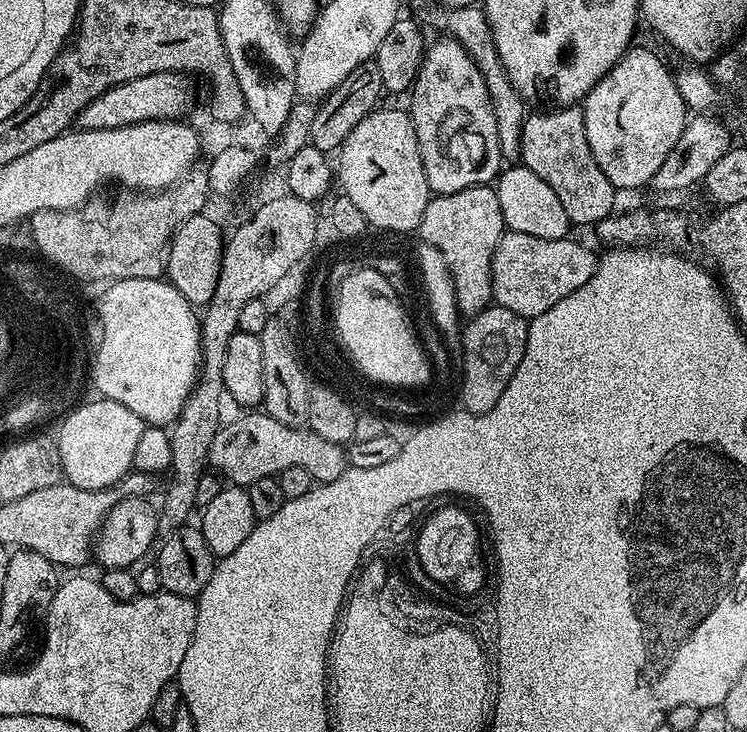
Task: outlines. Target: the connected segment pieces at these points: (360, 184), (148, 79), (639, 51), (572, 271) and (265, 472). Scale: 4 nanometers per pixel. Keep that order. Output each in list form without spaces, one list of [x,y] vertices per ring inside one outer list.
[[[385,106],[377,107],[372,111],[369,116],[362,118],[362,122],[358,122],[358,126],[354,126],[354,130],[350,130],[350,134],[346,138],[346,142],[339,148],[338,157],[340,156],[340,164],[338,160],[338,184],[342,187],[343,195],[350,198],[350,202],[354,202],[354,206],[358,206],[358,210],[362,210],[362,214],[369,222],[369,225],[373,229],[385,228],[388,232],[408,232],[411,230],[419,229],[420,219],[422,214],[426,210],[430,199],[430,189],[426,182],[426,174],[424,173],[424,167],[422,166],[422,158],[420,157],[420,147],[418,146],[418,138],[416,137],[416,131],[412,125],[411,115],[407,111],[399,112],[396,108],[384,108]]]
[[[159,72],[122,82],[94,98],[76,115],[75,127],[80,130],[114,130],[127,124],[147,120],[175,120],[187,117],[188,80],[184,72]]]
[[[639,46],[629,48],[624,57],[590,89],[582,101],[582,111],[590,154],[594,154],[594,162],[598,162],[602,174],[606,174],[618,190],[651,185],[654,174],[658,174],[658,166],[666,162],[666,154],[670,154],[678,138],[682,138],[682,130],[690,116],[682,94],[678,94],[673,69],[668,69],[650,49]]]
[[[505,231],[492,259],[493,301],[514,310],[514,314],[531,318],[550,310],[554,302],[562,302],[566,294],[574,294],[578,286],[586,286],[594,278],[598,256],[572,239],[534,238],[534,234]]]
[[[248,410],[243,414],[245,416],[240,416],[237,420],[230,421],[229,424],[227,421],[220,427],[218,434],[214,434],[214,442],[208,451],[208,464],[211,471],[223,477],[229,485],[247,486],[258,482],[258,478],[279,477],[280,472],[287,470],[289,466],[302,466],[302,470],[310,470],[313,481],[329,484],[350,467],[345,449],[341,445],[328,442],[326,438],[322,438],[322,434],[312,431],[307,426],[299,428],[286,426],[278,422],[278,418],[270,418],[263,410]]]

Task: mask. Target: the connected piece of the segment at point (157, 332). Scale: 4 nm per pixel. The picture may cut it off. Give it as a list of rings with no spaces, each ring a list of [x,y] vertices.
[[[160,278],[156,284],[116,284],[116,288],[112,288],[112,292],[108,292],[108,296],[104,296],[104,300],[100,300],[100,320],[104,324],[102,334],[96,341],[96,345],[100,348],[100,356],[96,356],[96,365],[90,370],[90,376],[96,383],[97,390],[100,391],[97,393],[103,399],[122,402],[122,406],[126,406],[126,410],[134,410],[134,414],[138,414],[138,418],[144,421],[145,425],[171,425],[186,406],[200,375],[200,320],[197,309],[173,284],[168,283],[167,279]]]

